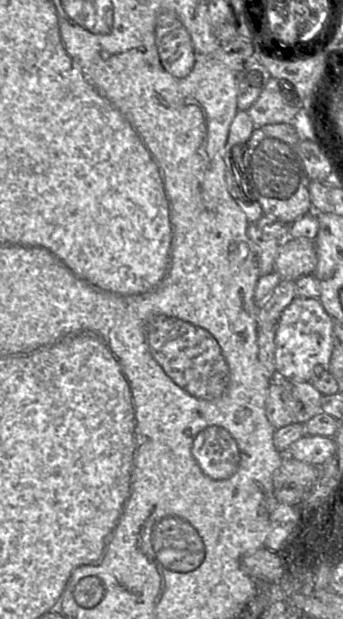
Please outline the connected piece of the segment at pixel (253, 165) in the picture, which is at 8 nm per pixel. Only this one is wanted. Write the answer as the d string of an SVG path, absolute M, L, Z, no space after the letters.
M271 123L256 126L246 143L232 148L234 162L240 165L242 161L242 175L249 195L259 202L264 215L285 223L314 212L309 194L310 180L297 153L300 139L291 123Z

